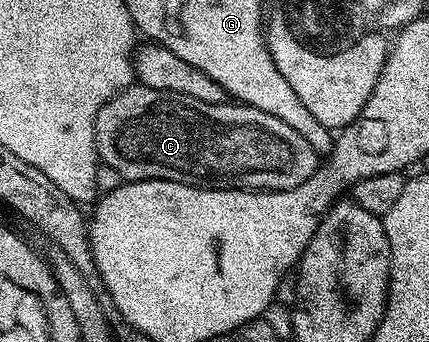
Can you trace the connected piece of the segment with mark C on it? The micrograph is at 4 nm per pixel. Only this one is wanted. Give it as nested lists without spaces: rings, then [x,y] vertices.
[[[138,83],[131,84],[127,89],[123,89],[115,97],[110,97],[97,111],[95,120],[95,149],[99,153],[99,160],[104,166],[112,168],[123,177],[124,182],[128,181],[176,181],[186,185],[198,185],[209,189],[264,189],[272,193],[273,191],[289,191],[305,179],[309,179],[321,164],[320,154],[313,151],[313,147],[293,127],[281,123],[273,115],[269,115],[260,109],[254,109],[251,105],[242,103],[228,103],[226,100],[221,103],[201,103],[201,99],[193,99],[189,95],[177,95],[169,91],[157,91],[153,87],[145,87]]]

